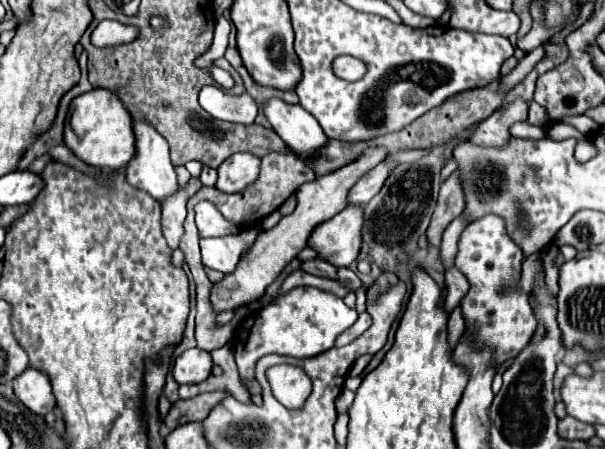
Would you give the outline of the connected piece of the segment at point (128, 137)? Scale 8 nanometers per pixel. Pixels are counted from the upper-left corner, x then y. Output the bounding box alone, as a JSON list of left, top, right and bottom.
[64,89,136,171]

